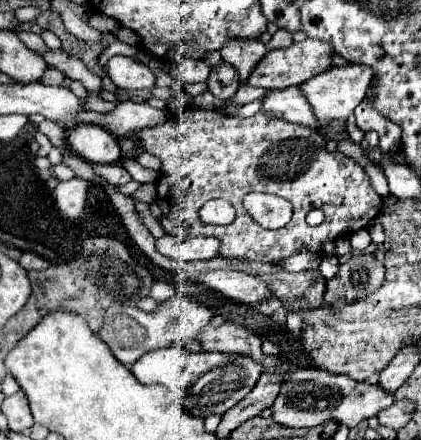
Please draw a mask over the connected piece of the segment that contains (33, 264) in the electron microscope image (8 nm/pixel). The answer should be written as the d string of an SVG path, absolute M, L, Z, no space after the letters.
M23 253L21 255L21 259L19 259L19 265L23 267L23 269L45 269L45 267L49 267L49 263L43 259L43 257L37 257L35 253Z

